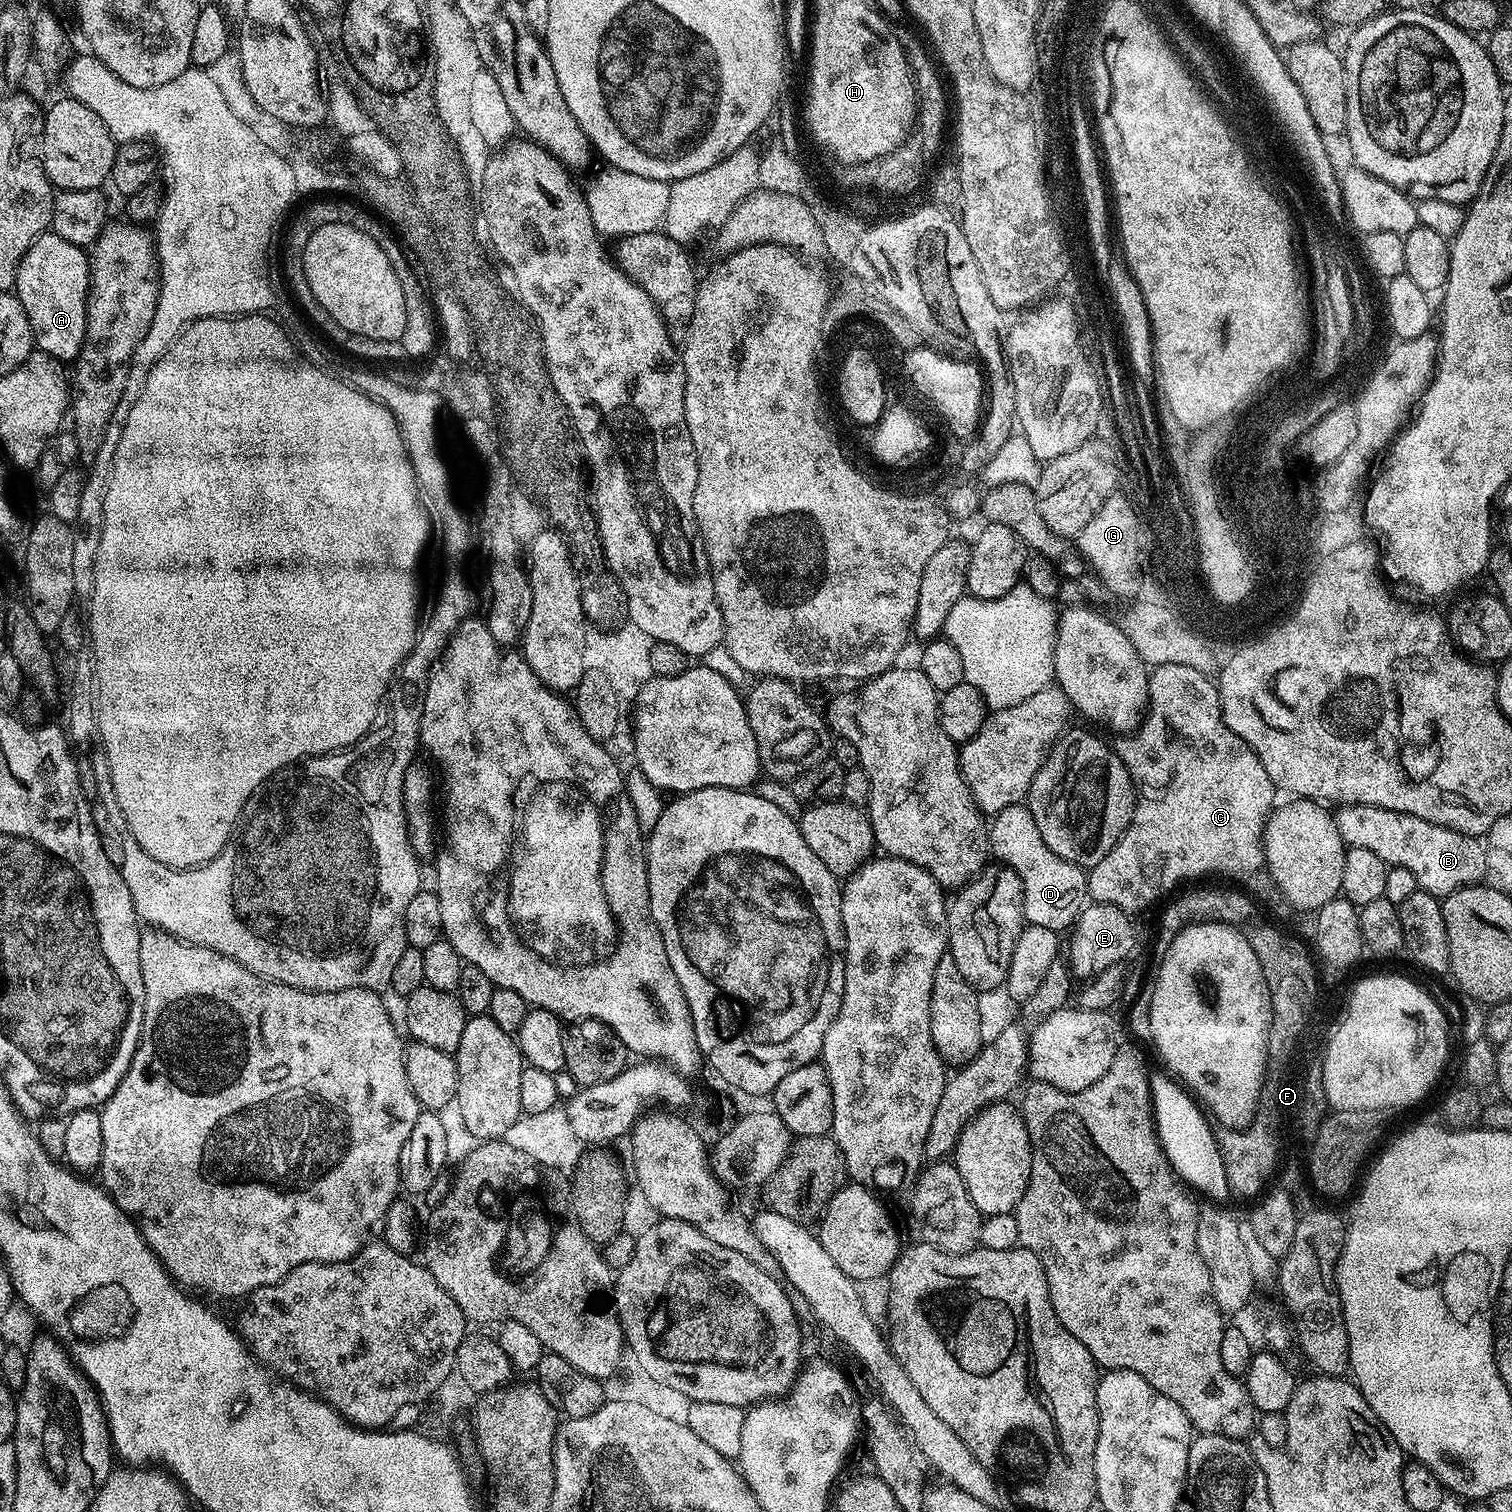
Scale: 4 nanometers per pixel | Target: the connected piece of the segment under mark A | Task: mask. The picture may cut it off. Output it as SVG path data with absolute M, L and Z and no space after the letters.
M51 230L43 232L26 250L22 262L18 266L14 295L22 302L22 310L26 310L26 318L30 318L30 330L35 347L39 351L58 358L61 362L75 361L84 346L88 330L88 301L92 287L92 266L90 256L81 245L66 242L66 238L58 238Z

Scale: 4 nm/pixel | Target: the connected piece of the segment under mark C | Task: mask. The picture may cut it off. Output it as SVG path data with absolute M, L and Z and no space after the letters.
M1155 665L1148 678L1148 706L1144 718L1140 722L1138 734L1120 734L1115 739L1117 740L1116 744L1114 743L1114 751L1126 766L1132 783L1136 785L1138 799L1132 820L1120 841L1112 847L1110 854L1106 854L1106 858L1102 858L1102 862L1087 869L1088 894L1095 903L1113 904L1123 912L1137 914L1136 912L1142 911L1143 908L1150 907L1155 900L1162 899L1161 901L1163 901L1169 895L1167 892L1171 888L1179 889L1181 887L1179 884L1183 880L1192 880L1195 876L1208 876L1211 872L1221 872L1224 876L1243 878L1252 872L1261 871L1265 867L1264 827L1268 824L1268 818L1274 811L1272 799L1278 796L1278 792L1272 783L1270 774L1266 774L1266 766L1262 766L1262 762L1258 762L1258 754L1254 754L1254 750L1250 750L1250 746L1246 746L1246 742L1242 742L1242 738L1238 738L1238 734L1234 734L1234 730L1230 730L1226 726L1224 715L1220 709L1220 690L1209 687L1203 672L1194 670L1194 666Z

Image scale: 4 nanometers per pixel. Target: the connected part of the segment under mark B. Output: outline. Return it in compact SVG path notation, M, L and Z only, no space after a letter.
M1346 804L1335 809L1334 819L1348 848L1371 850L1390 866L1406 866L1418 878L1421 889L1435 896L1443 898L1459 888L1481 883L1486 874L1486 850L1477 837L1426 822L1426 818L1378 806Z

